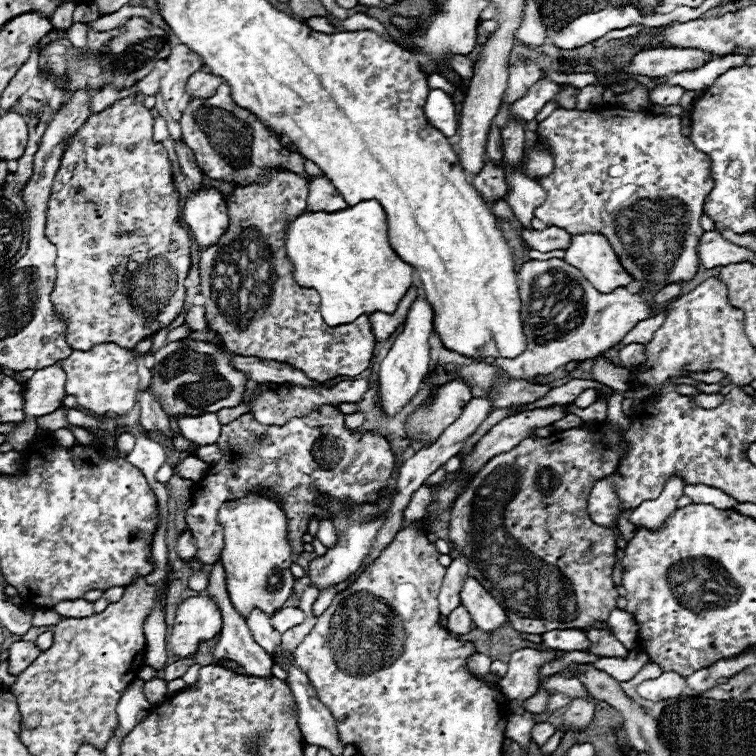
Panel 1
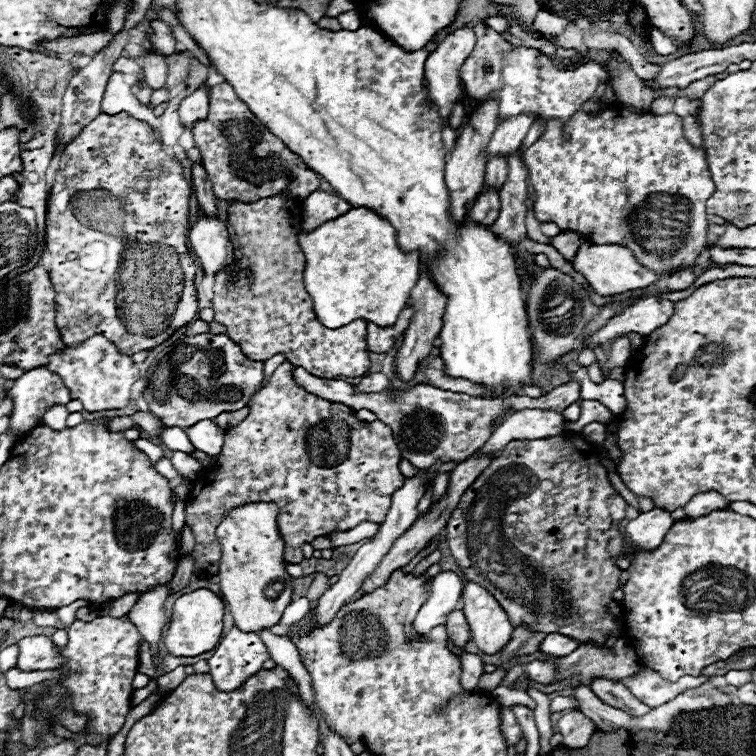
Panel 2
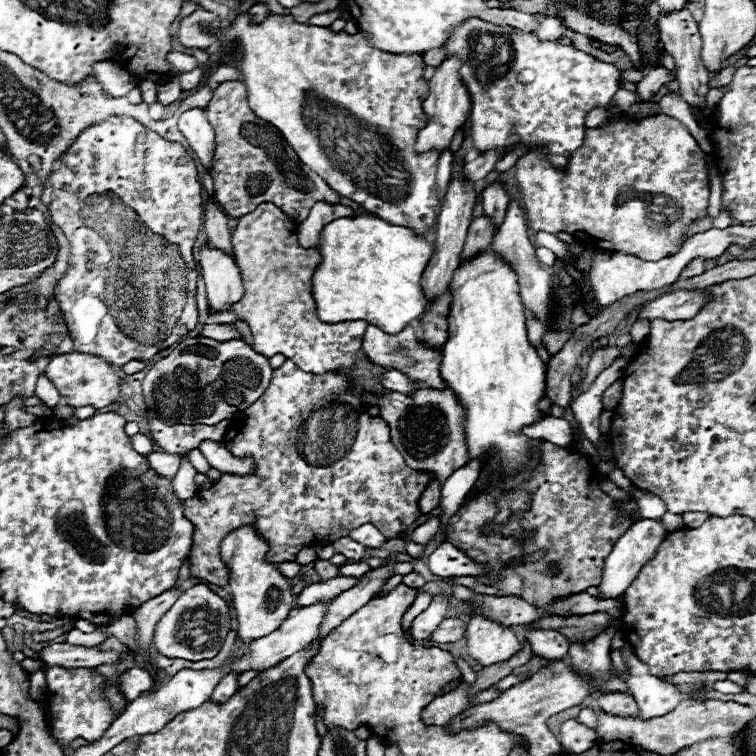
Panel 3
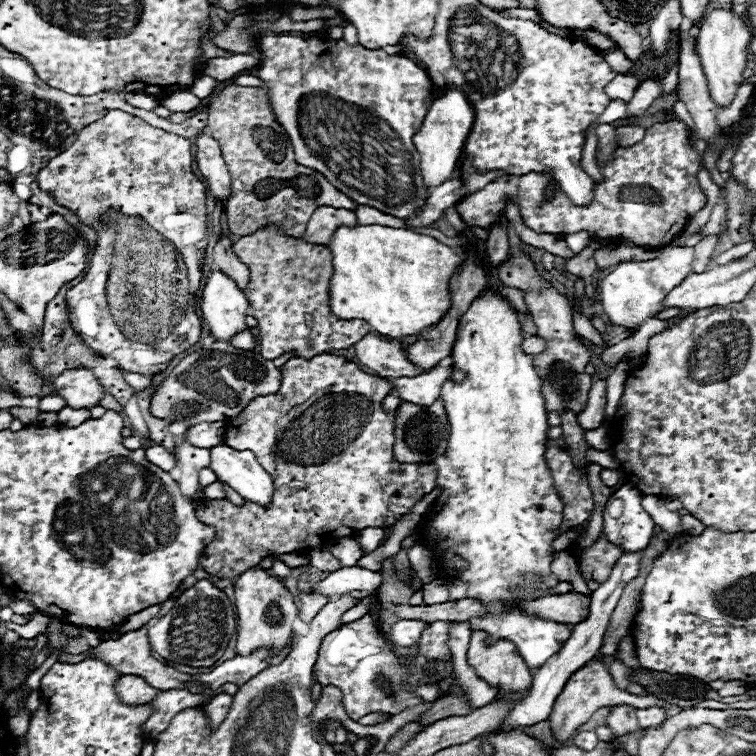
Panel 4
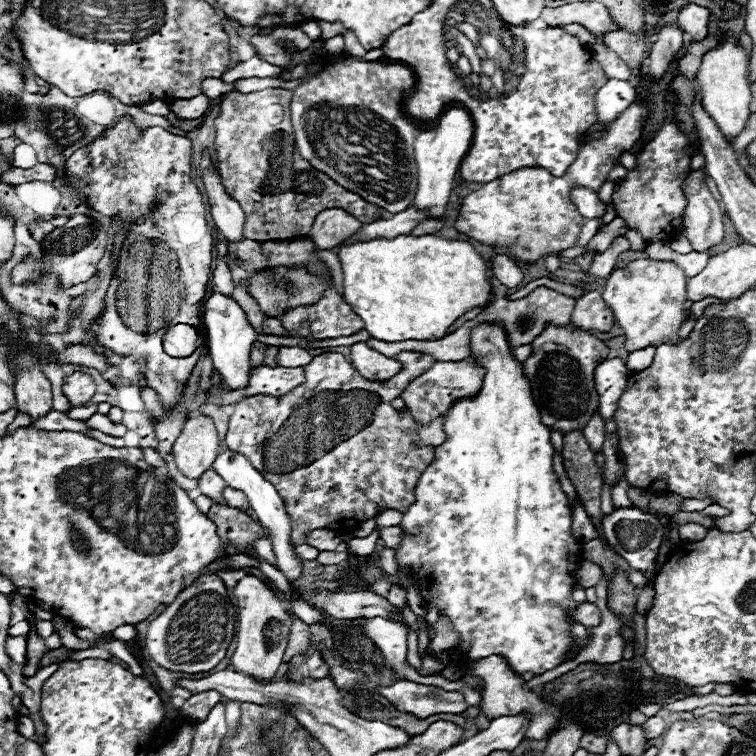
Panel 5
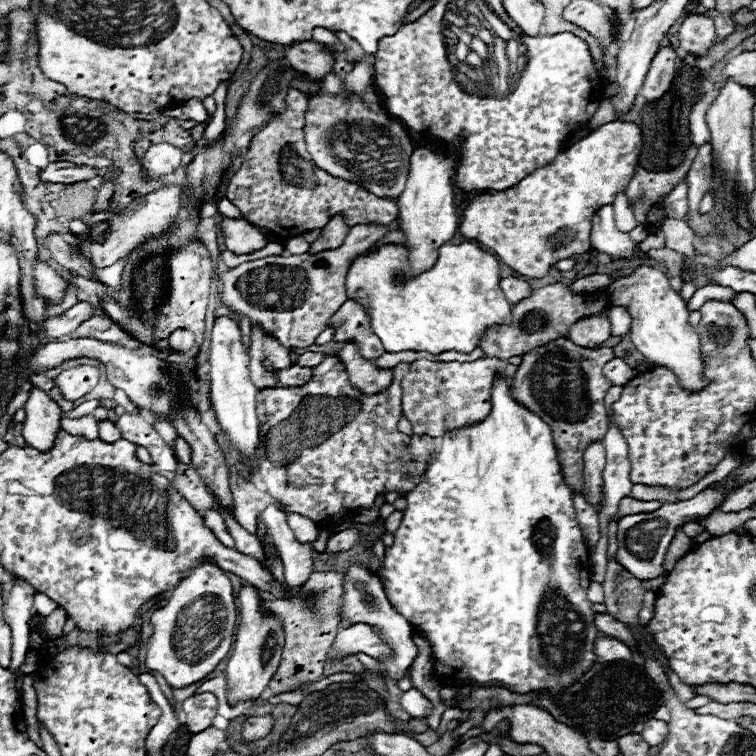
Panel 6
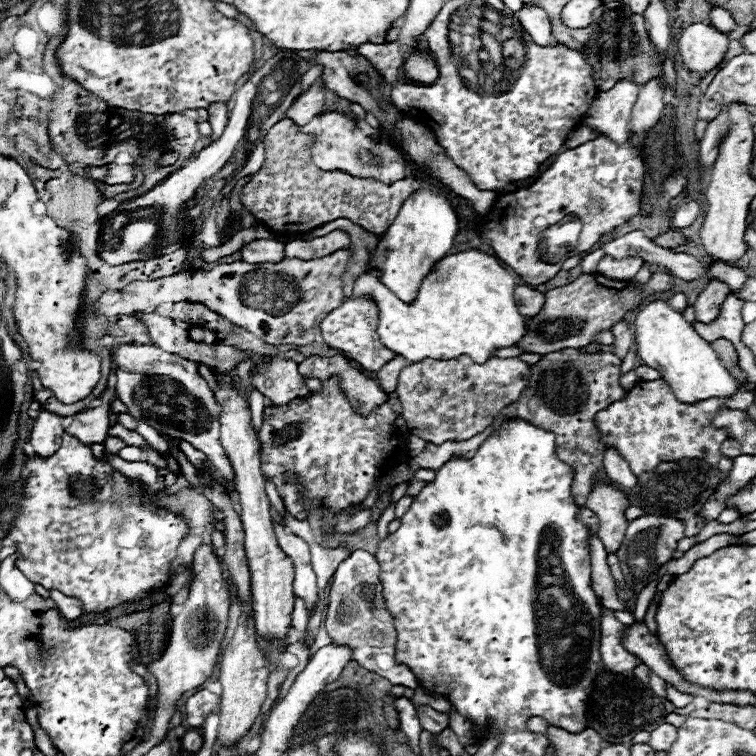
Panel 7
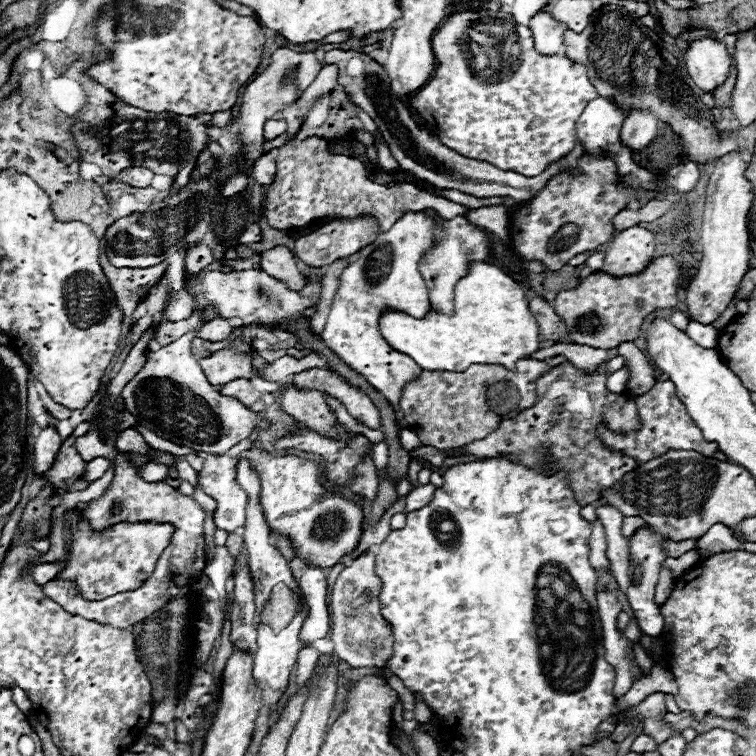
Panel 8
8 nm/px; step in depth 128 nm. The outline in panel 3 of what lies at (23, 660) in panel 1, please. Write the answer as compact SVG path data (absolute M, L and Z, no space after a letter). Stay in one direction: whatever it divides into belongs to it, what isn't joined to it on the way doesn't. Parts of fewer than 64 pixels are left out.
M48 642L46 648L42 648L38 654L46 666L62 666L62 668L94 668L100 664L118 662L116 652L102 652L96 648L52 644L52 642Z

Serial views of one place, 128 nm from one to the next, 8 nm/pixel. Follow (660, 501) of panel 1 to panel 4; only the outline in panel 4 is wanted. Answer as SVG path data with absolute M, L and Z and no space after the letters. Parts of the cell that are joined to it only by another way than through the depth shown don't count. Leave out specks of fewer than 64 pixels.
M642 550L640 552L634 552L634 554L626 554L622 552L622 558L618 558L618 562L614 564L610 576L606 582L602 582L590 596L590 614L586 620L578 622L574 628L572 628L572 636L570 640L566 642L566 646L554 654L554 658L550 658L544 666L538 668L538 672L534 672L534 680L532 680L532 690L530 694L516 704L516 708L512 710L512 714L508 716L508 720L504 722L506 730L514 730L514 728L520 728L520 726L532 726L540 720L546 720L552 712L552 706L554 706L554 700L556 696L562 692L562 688L566 686L568 678L580 668L584 666L590 658L594 658L602 646L602 636L606 632L606 626L608 626L608 620L610 620L610 614L612 610L616 608L622 592L624 592L624 586L634 580L638 576L638 570L640 570L640 558L642 558Z

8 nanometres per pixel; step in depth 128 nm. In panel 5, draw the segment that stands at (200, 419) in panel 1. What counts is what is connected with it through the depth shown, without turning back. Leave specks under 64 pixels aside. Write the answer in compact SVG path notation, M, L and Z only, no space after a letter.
M228 448L226 450L220 450L212 466L222 476L222 480L226 482L226 486L230 486L234 490L242 490L246 494L248 504L254 510L254 516L262 522L262 526L266 526L270 530L270 540L272 540L272 546L274 546L274 552L276 552L276 558L278 558L278 568L284 572L284 576L290 582L296 580L300 576L300 572L302 572L302 562L296 558L294 546L290 544L290 520L288 520L284 502L278 496L276 488L250 464L250 460L246 456L238 454L234 450L228 450Z

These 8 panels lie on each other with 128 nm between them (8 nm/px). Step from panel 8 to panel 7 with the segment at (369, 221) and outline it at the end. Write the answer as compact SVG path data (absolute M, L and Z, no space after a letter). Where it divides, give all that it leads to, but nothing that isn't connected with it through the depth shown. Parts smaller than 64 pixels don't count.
M332 230L330 234L314 238L314 240L294 240L287 243L284 254L288 258L310 260L310 258L328 256L328 254L332 254L340 248L348 248L348 246L350 246L350 236L342 230Z

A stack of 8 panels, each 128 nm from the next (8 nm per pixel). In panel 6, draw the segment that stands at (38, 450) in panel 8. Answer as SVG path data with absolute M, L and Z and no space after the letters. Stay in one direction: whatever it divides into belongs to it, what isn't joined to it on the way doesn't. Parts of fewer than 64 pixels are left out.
M34 386L28 392L24 412L24 440L42 452L50 450L54 444L54 436L60 430L60 406L44 390Z

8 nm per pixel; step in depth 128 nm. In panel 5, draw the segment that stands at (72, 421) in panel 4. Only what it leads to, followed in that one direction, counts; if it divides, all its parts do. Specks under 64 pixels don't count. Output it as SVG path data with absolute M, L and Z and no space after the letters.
M98 413L94 414L94 416L90 416L90 418L84 420L84 422L86 422L86 426L90 426L90 428L99 430L110 436L124 436L124 432L126 432L124 425L114 424L106 415Z

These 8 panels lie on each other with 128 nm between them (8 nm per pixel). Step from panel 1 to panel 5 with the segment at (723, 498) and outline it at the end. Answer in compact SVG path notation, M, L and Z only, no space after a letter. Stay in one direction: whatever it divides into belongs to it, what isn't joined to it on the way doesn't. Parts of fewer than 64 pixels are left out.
M688 522L684 526L680 526L680 538L682 540L702 540L706 536L706 528L702 524L696 522Z

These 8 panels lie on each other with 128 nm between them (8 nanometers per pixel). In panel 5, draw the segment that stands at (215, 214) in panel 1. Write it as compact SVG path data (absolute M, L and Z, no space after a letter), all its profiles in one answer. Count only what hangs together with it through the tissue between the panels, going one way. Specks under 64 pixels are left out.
M212 292L212 296L206 300L204 304L204 328L206 328L206 336L208 336L208 350L212 354L212 362L214 368L218 368L218 372L222 374L222 378L226 380L226 384L230 388L244 388L248 384L248 370L250 370L250 346L252 342L267 343L271 346L298 346L306 350L310 348L327 348L335 346L351 346L356 342L365 342L372 336L364 329L360 332L348 337L340 337L336 339L328 339L318 341L306 342L298 338L282 337L272 334L258 334L250 322L246 320L244 310L240 308L240 304L230 298L224 296L220 292Z

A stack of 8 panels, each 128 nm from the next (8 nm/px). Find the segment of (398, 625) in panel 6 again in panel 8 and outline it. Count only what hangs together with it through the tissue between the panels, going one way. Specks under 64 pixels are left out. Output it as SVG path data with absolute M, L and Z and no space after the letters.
M368 550L362 556L358 556L350 566L346 566L330 594L330 638L334 642L334 654L348 662L352 668L378 668L384 670L388 660L392 658L392 646L394 646L394 632L390 622L380 614L378 594L380 594L380 578L376 576L376 564L374 554Z

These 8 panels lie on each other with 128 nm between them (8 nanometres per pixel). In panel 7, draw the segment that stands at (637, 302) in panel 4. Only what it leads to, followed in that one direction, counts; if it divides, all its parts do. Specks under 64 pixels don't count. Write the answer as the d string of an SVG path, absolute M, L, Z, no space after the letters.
M652 300L642 306L632 324L632 332L636 354L646 366L660 372L660 376L670 384L674 396L680 402L698 402L712 396L734 394L736 384L718 360L718 354L704 338L694 332L692 324L686 322L684 316L676 312L666 300Z

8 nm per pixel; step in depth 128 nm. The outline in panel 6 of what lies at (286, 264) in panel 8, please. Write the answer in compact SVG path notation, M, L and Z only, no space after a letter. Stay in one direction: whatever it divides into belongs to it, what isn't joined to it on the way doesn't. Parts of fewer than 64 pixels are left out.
M220 214L220 236L226 250L236 254L248 254L268 244L268 238L246 218L228 218L224 214Z

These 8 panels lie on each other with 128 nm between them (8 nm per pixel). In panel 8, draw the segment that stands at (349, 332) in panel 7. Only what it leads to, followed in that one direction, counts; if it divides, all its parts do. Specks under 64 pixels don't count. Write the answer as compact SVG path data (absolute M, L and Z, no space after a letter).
M426 210L406 212L388 232L380 232L372 244L364 246L358 252L358 258L342 272L328 322L322 330L324 344L358 374L362 374L392 404L398 404L402 386L416 380L422 368L410 356L390 348L390 344L380 336L378 320L384 308L402 310L414 318L424 318L430 302L418 264L426 250L434 246L434 226L436 222Z

